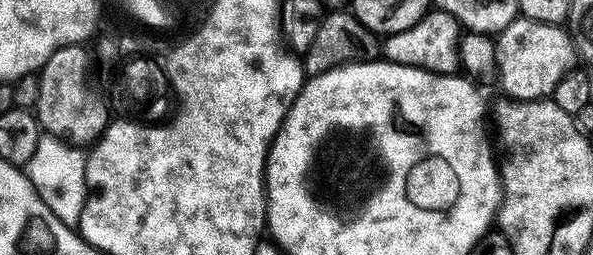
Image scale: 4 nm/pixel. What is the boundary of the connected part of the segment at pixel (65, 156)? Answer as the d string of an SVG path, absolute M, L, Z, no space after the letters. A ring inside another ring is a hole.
M40 134L37 153L25 164L27 180L37 189L41 201L69 228L79 222L89 194L87 186L87 155L82 146L67 143L55 135Z

